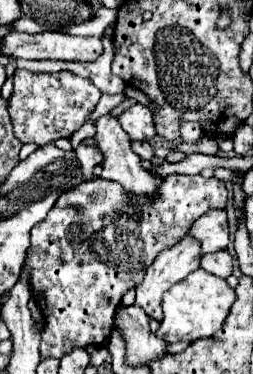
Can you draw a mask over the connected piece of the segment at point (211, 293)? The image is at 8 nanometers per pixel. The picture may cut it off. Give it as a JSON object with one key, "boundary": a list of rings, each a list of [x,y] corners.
{"boundary":[[[196,269],[186,279],[172,285],[172,289],[168,289],[168,293],[164,295],[164,305],[162,305],[164,319],[160,321],[158,335],[168,343],[176,343],[176,341],[192,343],[196,339],[210,337],[222,327],[234,301],[236,301],[236,293],[226,283],[226,279],[210,275],[204,269]]]}

